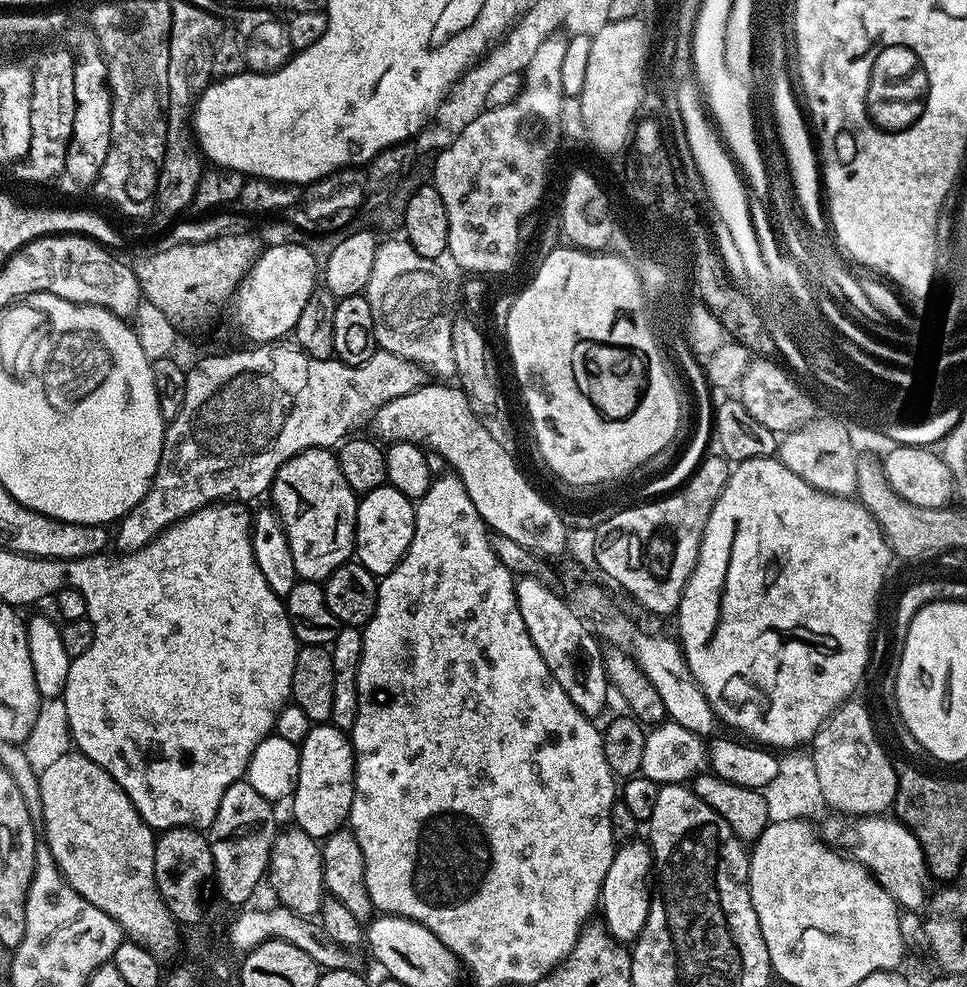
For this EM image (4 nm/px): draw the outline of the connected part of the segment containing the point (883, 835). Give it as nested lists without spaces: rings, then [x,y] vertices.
[[[844,814],[833,816],[836,817],[825,826],[824,832],[822,828],[823,839],[833,849],[843,850],[861,864],[901,909],[923,909],[930,896],[930,877],[928,863],[916,835],[888,814],[864,814],[859,818],[849,818]]]

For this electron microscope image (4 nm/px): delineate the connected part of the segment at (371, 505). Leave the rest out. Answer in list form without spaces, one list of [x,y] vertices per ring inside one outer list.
[[[386,483],[380,488],[363,493],[356,505],[355,559],[362,566],[366,566],[366,570],[370,570],[372,575],[377,578],[390,574],[390,570],[394,570],[394,566],[398,566],[398,562],[402,562],[402,558],[410,546],[410,538],[414,538],[415,521],[416,510],[413,501],[408,500],[406,494],[394,490],[391,484]]]

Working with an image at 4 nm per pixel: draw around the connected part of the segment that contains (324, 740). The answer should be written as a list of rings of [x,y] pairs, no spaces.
[[[320,722],[313,726],[298,747],[300,750],[298,782],[295,792],[290,797],[292,816],[296,819],[293,821],[295,827],[301,828],[303,832],[320,842],[325,836],[334,834],[339,828],[345,827],[356,793],[356,753],[352,750],[349,733],[331,722]]]

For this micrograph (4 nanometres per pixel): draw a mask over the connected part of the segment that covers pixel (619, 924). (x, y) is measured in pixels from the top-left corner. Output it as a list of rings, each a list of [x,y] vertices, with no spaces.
[[[637,838],[630,844],[619,845],[610,862],[606,882],[600,891],[599,911],[604,911],[602,923],[618,942],[634,942],[640,937],[640,931],[646,926],[648,901],[650,899],[649,879],[653,871],[652,850],[643,839]]]

